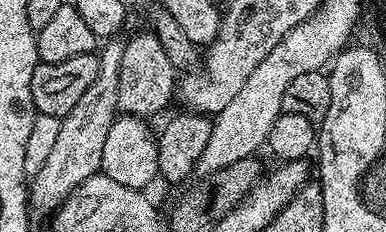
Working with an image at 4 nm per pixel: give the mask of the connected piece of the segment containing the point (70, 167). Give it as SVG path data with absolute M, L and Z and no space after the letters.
M110 39L105 42L106 45L101 46L98 53L98 62L100 63L100 71L96 75L96 79L92 82L92 87L88 87L88 91L84 91L84 95L80 95L80 100L76 102L76 107L72 107L72 111L68 111L68 115L62 118L60 123L60 132L56 138L56 144L44 167L40 167L40 171L33 174L32 180L28 185L28 205L35 214L46 213L53 214L68 199L68 195L72 191L76 191L76 187L80 187L80 183L84 183L84 179L88 179L92 175L100 172L102 160L104 159L104 143L108 136L108 127L112 127L116 114L119 112L118 107L118 87L120 77L120 59L124 55L124 44L121 40Z

